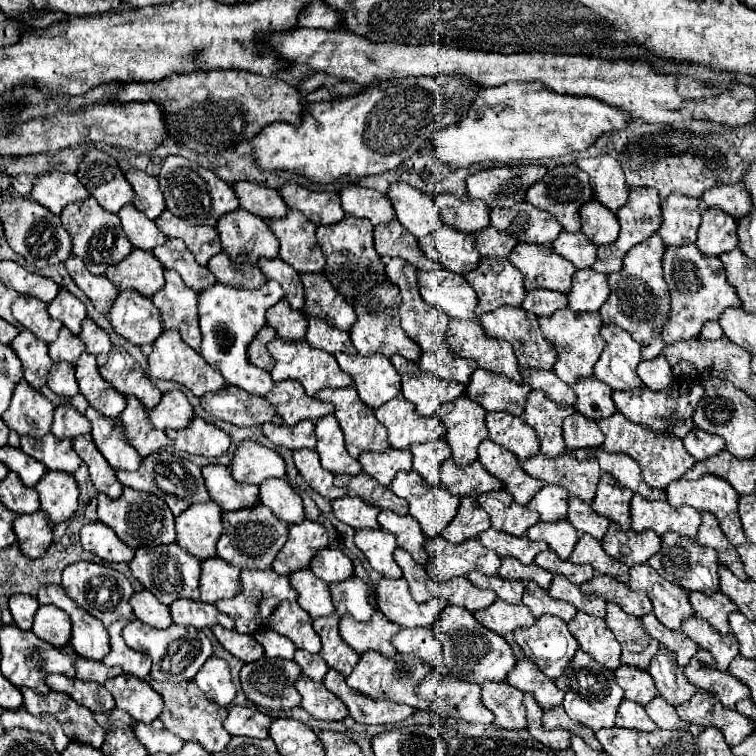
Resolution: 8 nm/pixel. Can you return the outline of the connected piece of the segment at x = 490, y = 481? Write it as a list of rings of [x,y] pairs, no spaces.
[[[448,460],[442,466],[440,476],[442,476],[442,486],[456,496],[476,498],[480,494],[504,488],[502,482],[492,474],[488,474],[480,462],[468,466],[456,466],[452,460]]]

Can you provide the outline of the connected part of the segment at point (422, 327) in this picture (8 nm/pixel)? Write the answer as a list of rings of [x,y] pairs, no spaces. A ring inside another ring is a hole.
[[[388,260],[386,274],[388,274],[388,280],[400,288],[402,328],[408,334],[408,338],[412,338],[422,350],[422,356],[418,360],[420,370],[424,370],[424,372],[428,372],[436,378],[442,378],[442,380],[456,380],[460,384],[468,384],[472,372],[478,366],[476,366],[474,360],[460,358],[460,356],[452,354],[446,338],[444,338],[444,332],[448,330],[448,316],[440,308],[428,306],[428,302],[424,302],[422,296],[418,294],[418,270],[404,260]]]

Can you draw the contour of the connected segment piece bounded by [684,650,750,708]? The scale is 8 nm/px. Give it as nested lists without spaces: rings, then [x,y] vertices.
[[[698,650],[694,654],[690,664],[684,668],[684,676],[696,688],[714,694],[726,708],[734,708],[736,702],[750,698],[748,686],[730,676],[728,672],[716,670],[714,660],[706,650]]]

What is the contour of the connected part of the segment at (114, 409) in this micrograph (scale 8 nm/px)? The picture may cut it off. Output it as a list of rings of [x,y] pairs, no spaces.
[[[84,352],[84,356],[80,356],[80,360],[76,362],[76,380],[88,404],[100,414],[116,418],[126,408],[126,398],[102,380],[96,358],[92,358],[92,354]]]

